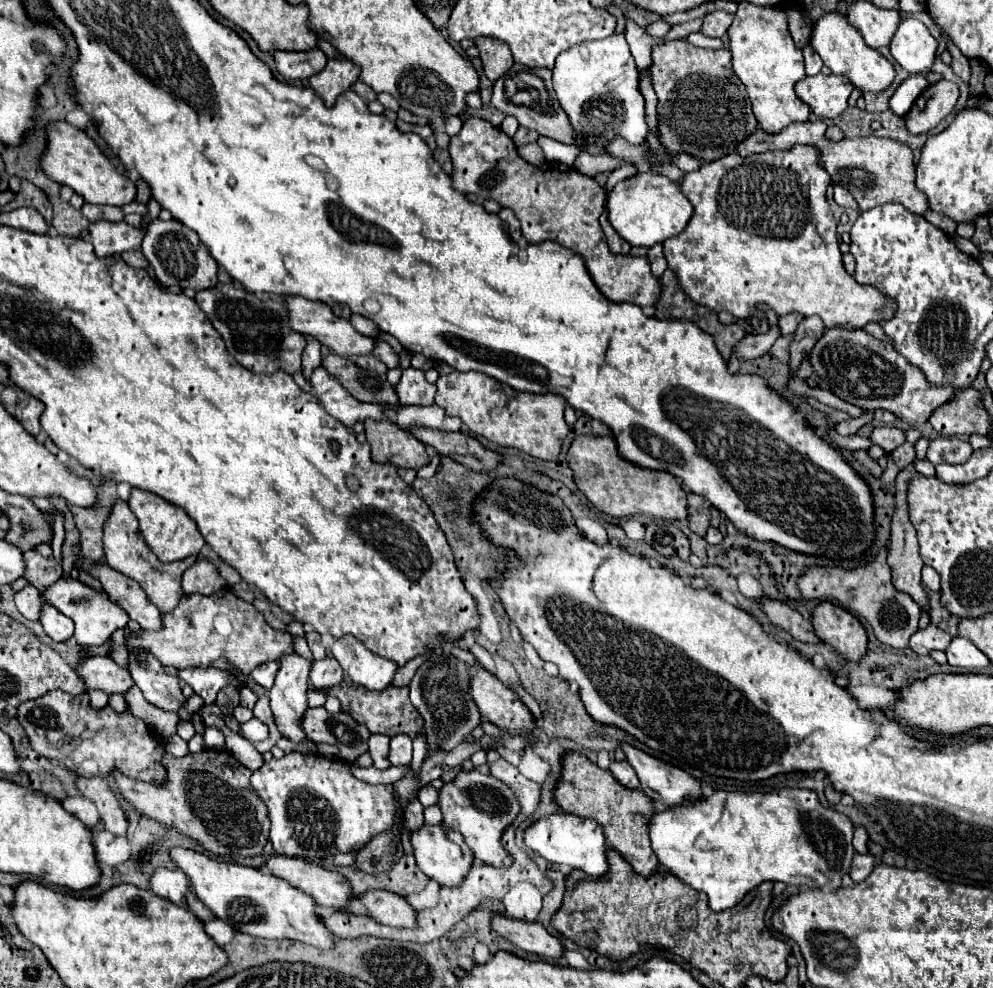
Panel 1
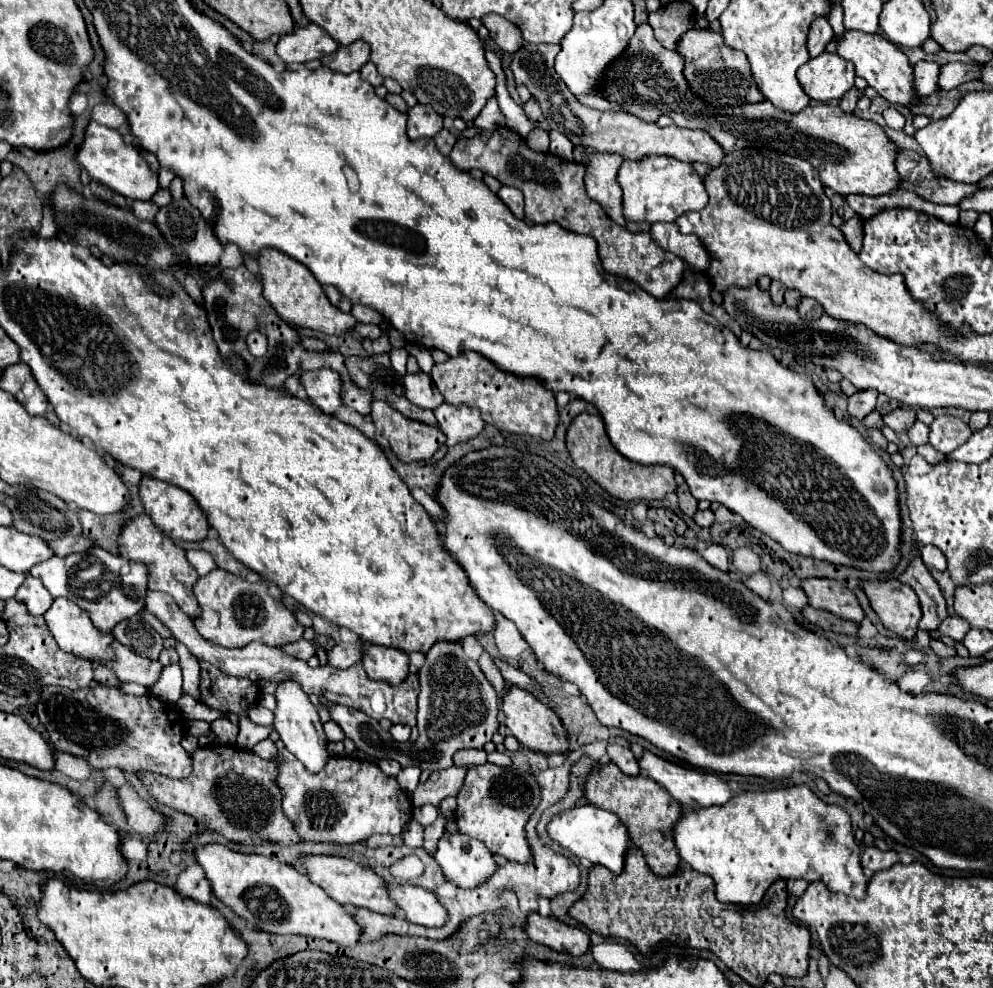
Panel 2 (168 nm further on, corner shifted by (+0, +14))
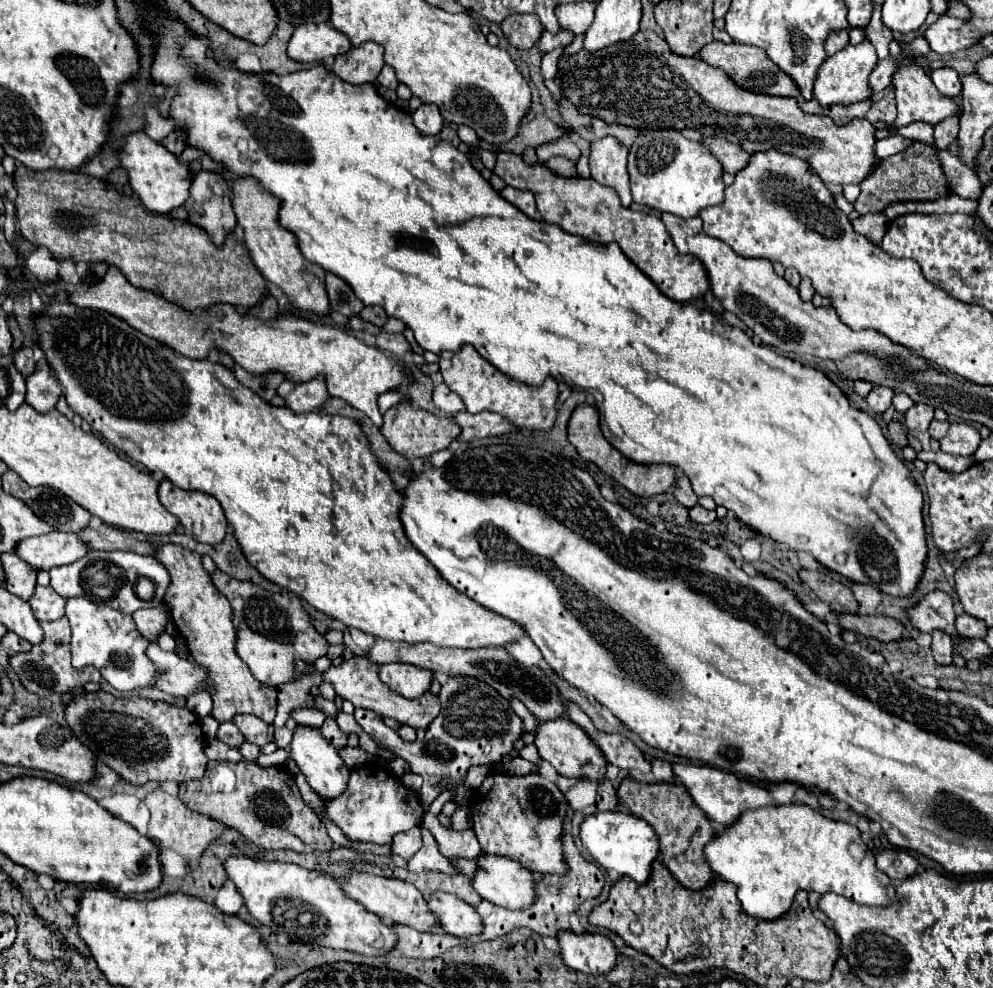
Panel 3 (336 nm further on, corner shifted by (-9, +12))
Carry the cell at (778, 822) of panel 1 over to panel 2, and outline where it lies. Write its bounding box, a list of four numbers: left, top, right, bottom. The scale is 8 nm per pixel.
[674,786,868,906]

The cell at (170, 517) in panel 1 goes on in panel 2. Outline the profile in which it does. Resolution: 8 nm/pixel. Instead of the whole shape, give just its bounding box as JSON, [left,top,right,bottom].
[140,476,210,542]

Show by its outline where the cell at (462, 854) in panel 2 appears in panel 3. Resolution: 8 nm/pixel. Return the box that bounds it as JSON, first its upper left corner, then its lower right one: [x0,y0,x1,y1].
[471,854,533,910]

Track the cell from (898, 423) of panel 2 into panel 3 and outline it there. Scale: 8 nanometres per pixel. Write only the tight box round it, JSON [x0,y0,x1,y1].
[905,404,933,432]

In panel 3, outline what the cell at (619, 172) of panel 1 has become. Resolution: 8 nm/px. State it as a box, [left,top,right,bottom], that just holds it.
[589,136,633,206]

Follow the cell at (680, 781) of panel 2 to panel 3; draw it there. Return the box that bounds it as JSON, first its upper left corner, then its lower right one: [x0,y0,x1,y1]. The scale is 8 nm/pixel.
[673,764,775,826]

